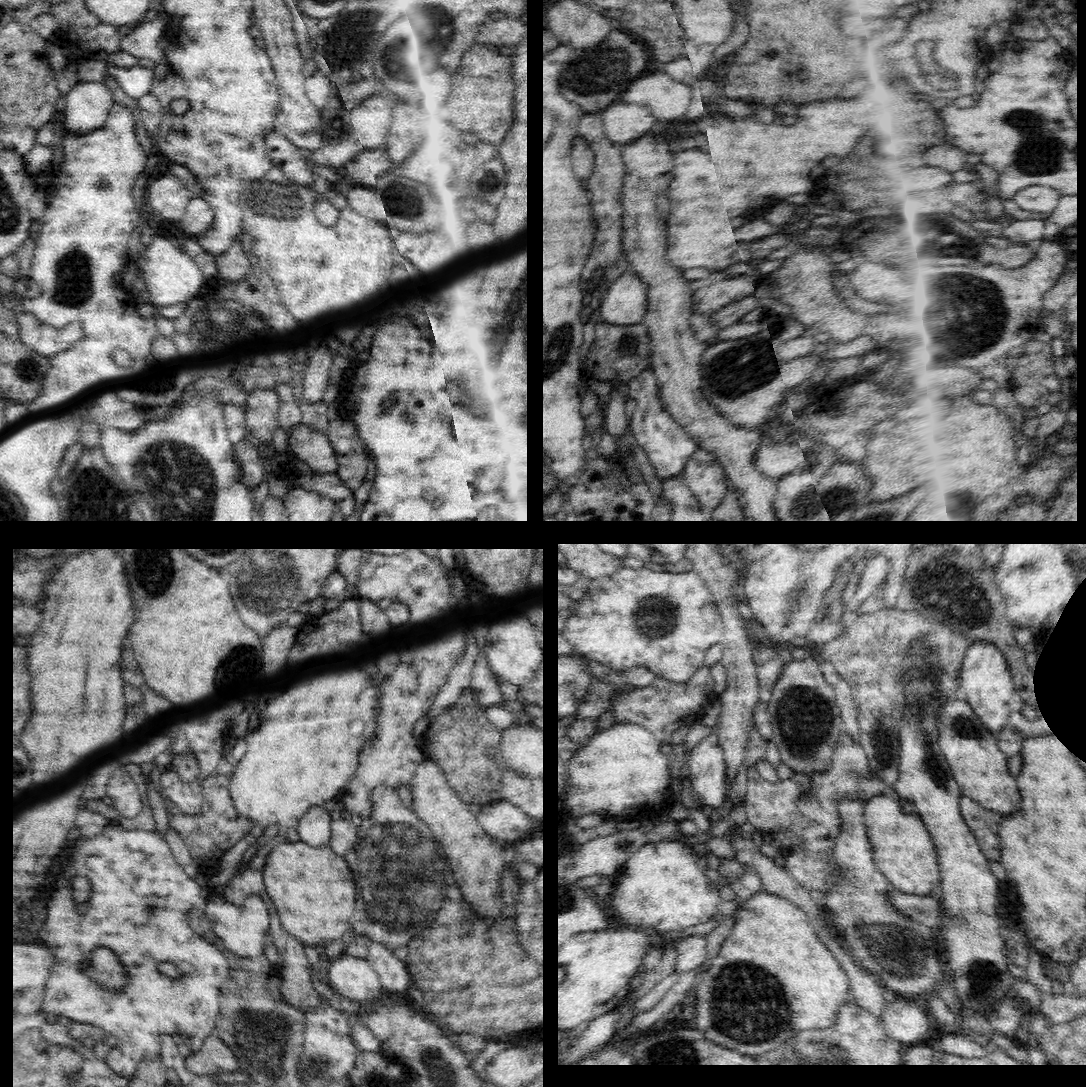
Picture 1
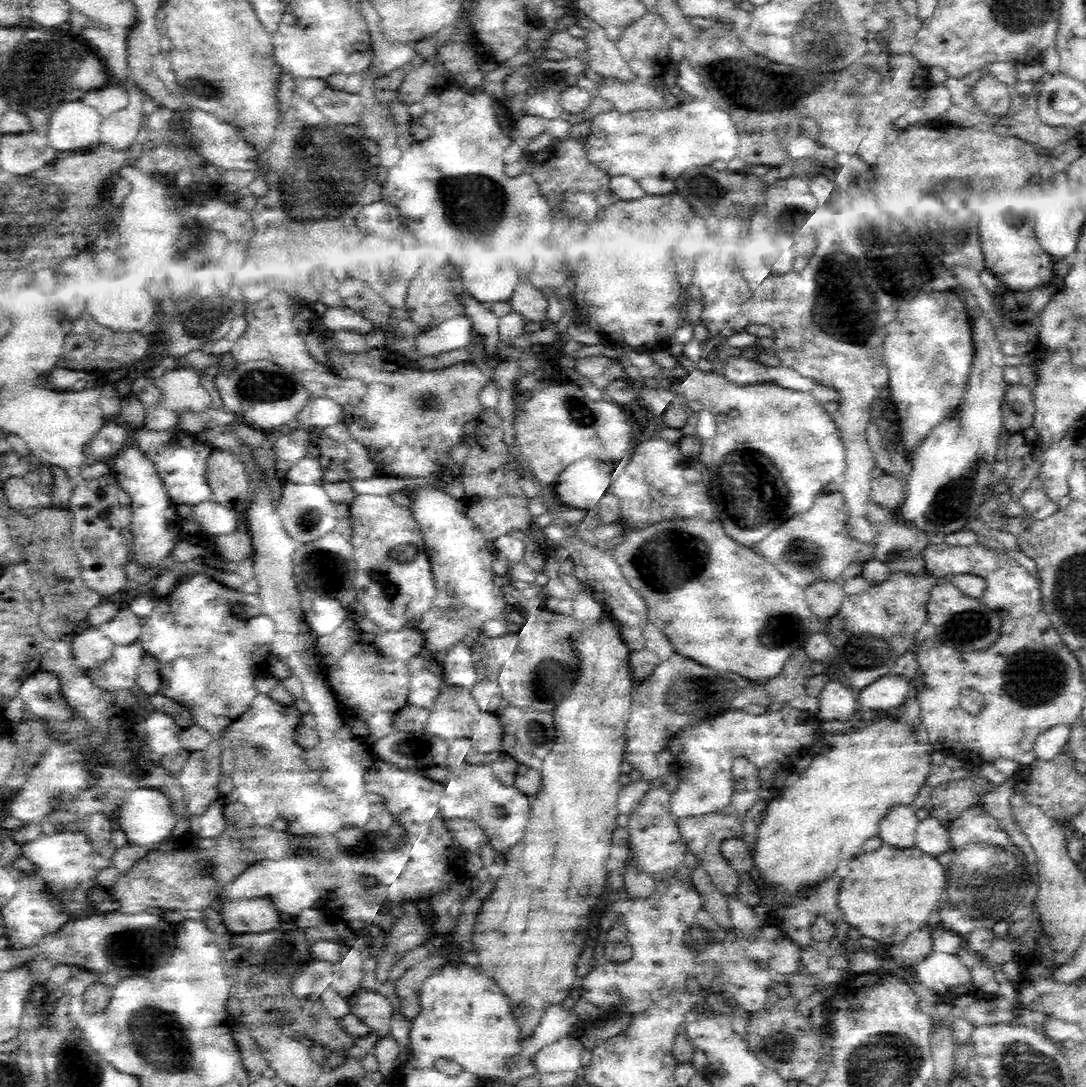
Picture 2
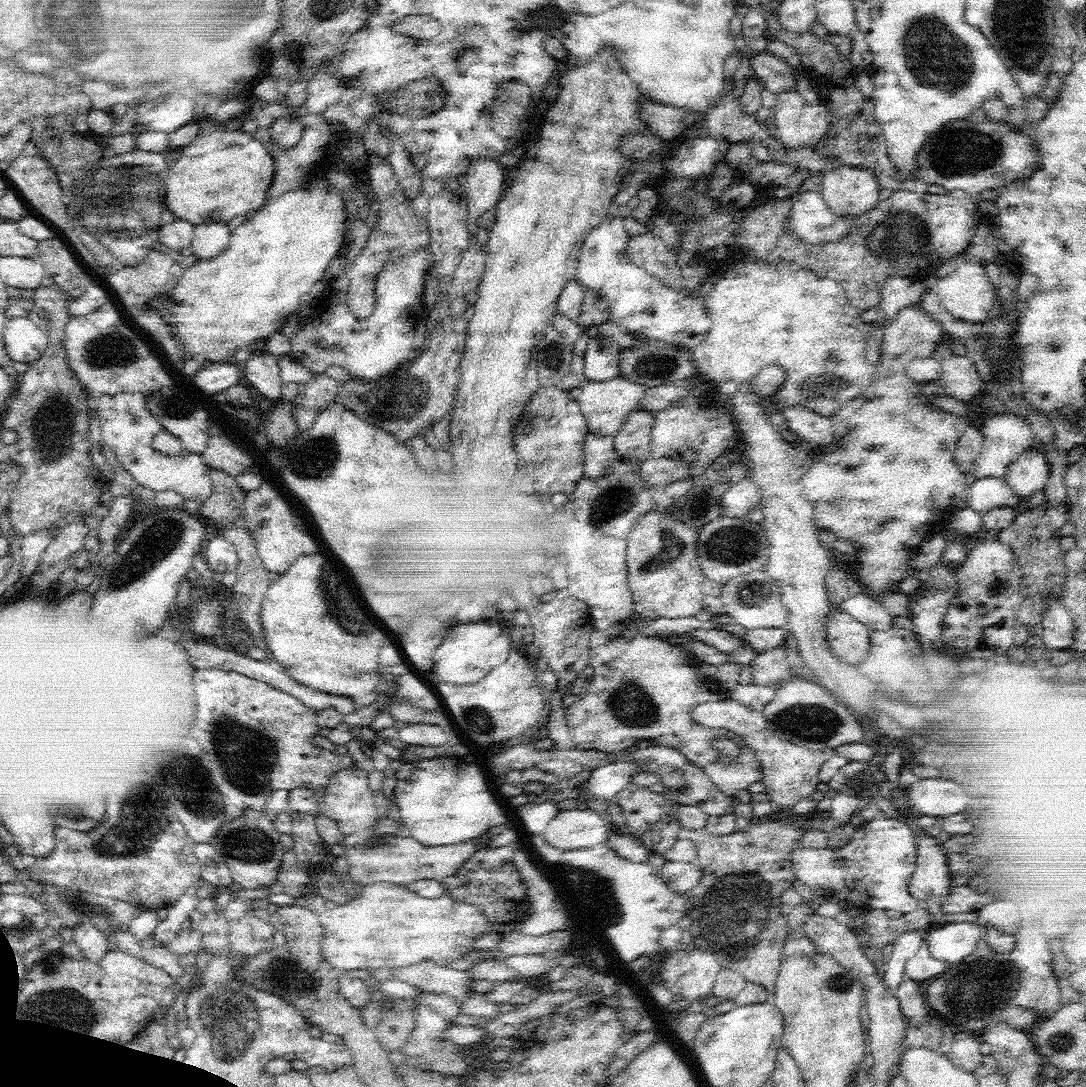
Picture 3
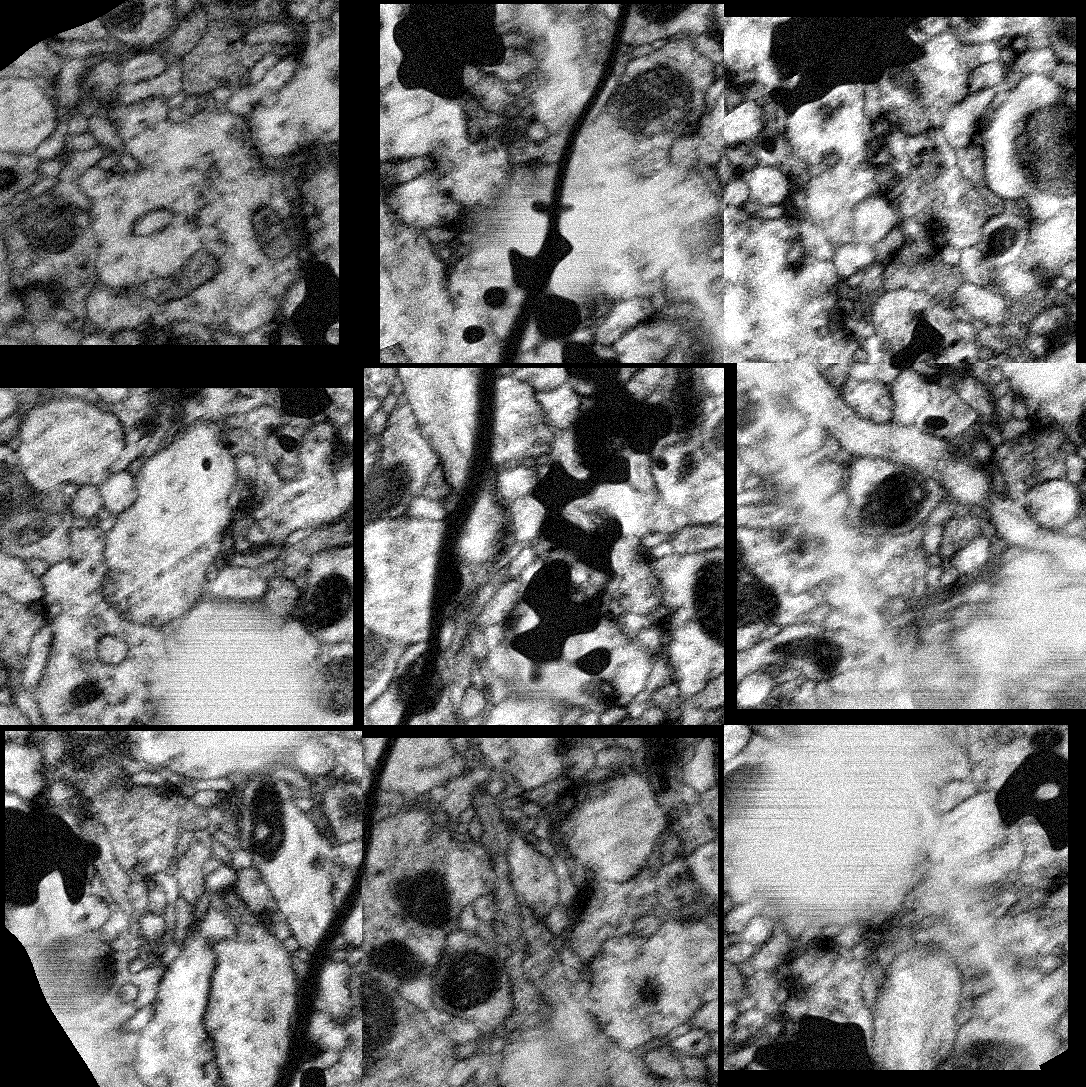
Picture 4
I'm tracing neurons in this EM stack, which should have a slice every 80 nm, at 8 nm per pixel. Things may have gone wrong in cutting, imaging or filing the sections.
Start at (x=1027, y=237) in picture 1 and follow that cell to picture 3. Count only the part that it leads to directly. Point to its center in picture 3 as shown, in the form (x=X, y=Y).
(x=607, y=780)

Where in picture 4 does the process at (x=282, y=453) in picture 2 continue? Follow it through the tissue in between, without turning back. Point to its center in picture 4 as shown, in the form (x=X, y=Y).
(x=823, y=480)

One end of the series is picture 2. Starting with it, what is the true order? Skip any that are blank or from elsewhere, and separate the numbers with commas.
2, 3, 4, 1

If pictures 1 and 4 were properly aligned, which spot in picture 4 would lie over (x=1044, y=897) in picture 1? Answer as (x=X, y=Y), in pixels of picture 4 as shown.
(x=244, y=943)

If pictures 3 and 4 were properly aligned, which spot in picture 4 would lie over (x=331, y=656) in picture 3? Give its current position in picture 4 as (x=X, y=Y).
(x=421, y=752)

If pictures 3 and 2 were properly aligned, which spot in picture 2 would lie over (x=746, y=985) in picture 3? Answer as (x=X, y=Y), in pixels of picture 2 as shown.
(x=316, y=98)

